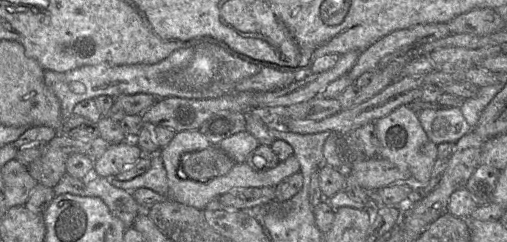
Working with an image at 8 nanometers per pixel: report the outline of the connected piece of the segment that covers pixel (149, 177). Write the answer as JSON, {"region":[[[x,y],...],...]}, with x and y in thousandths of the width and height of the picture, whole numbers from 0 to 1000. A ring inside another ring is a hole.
{"region":[[[314,628],[302,636],[296,694],[258,744],[237,748],[221,736],[219,756],[237,781],[262,793],[274,777],[298,781],[318,806],[333,810],[329,719]]]}

